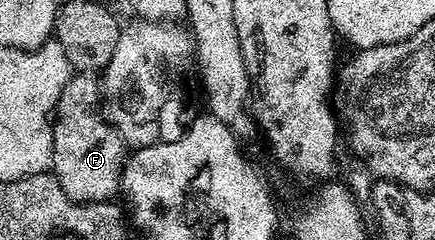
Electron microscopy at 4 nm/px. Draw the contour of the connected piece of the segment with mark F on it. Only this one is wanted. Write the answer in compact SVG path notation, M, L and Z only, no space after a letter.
M74 74L66 82L62 94L56 103L52 122L52 162L50 171L58 178L62 190L77 204L93 204L95 200L111 201L112 195L120 192L120 176L124 172L126 145L120 139L119 132L107 119L100 117L100 100L102 101L102 84L95 75Z

